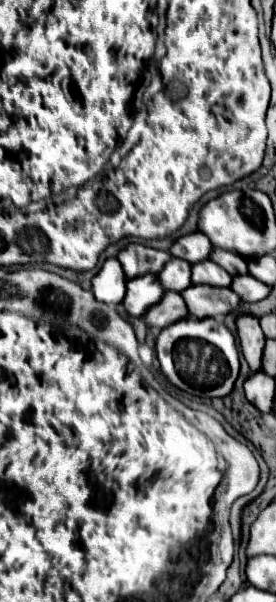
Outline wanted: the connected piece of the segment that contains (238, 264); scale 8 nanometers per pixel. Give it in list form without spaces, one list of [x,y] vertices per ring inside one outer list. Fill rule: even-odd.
[[[212,248],[210,256],[208,256],[212,262],[216,262],[218,266],[222,266],[228,274],[236,276],[236,274],[246,274],[246,260],[244,256],[238,256],[234,252],[228,252],[228,250],[222,250],[222,248]]]

